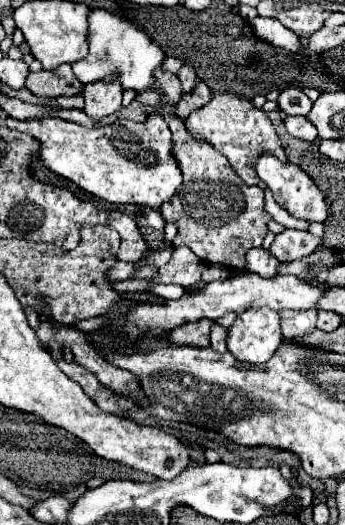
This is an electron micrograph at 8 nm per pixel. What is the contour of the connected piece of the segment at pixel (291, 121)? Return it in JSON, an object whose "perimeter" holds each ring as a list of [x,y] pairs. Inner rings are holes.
{"perimeter":[[[287,117],[285,129],[291,137],[297,137],[301,141],[313,143],[317,139],[317,129],[307,121],[307,117]]]}

